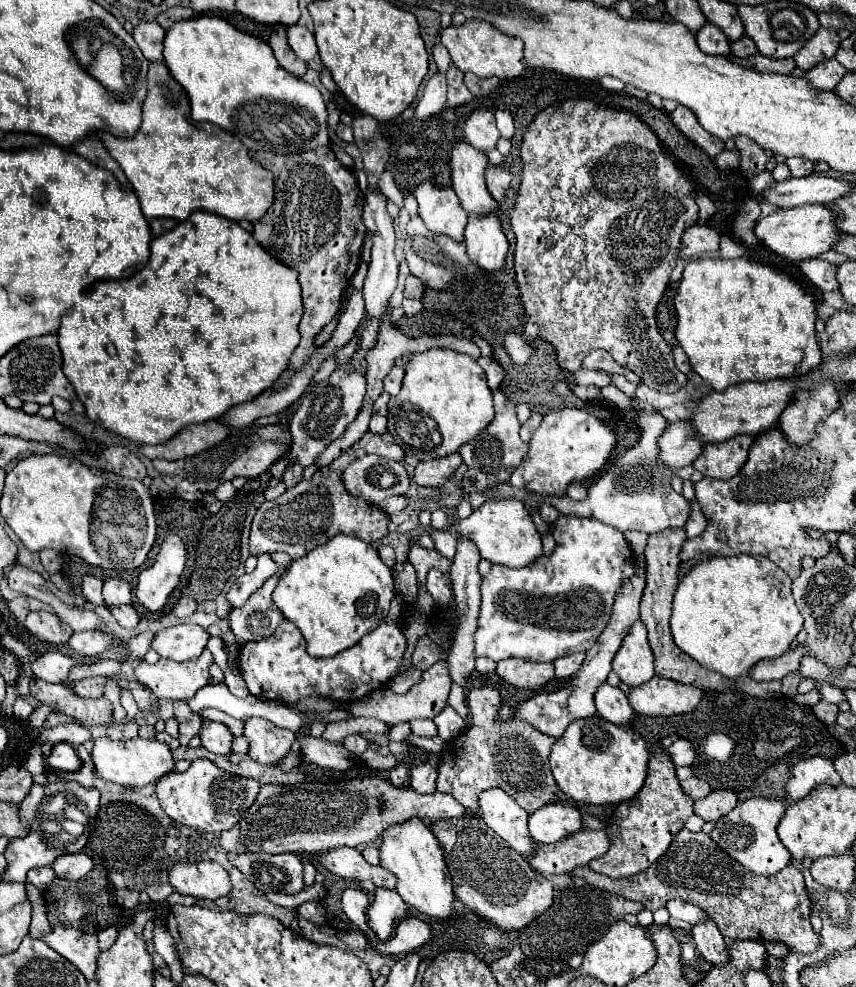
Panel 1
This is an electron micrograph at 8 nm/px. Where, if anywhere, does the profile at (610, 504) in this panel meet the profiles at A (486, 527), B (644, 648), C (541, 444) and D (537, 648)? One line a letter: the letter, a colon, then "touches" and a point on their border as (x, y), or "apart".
A: touches (507, 500)
B: apart
C: touches (533, 492)
D: touches (595, 519)

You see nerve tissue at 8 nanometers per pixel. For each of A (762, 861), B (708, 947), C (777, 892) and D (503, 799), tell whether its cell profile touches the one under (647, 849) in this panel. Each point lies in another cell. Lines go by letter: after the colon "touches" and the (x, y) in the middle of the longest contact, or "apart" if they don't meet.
A: apart
B: apart
C: touches (640, 871)
D: apart

